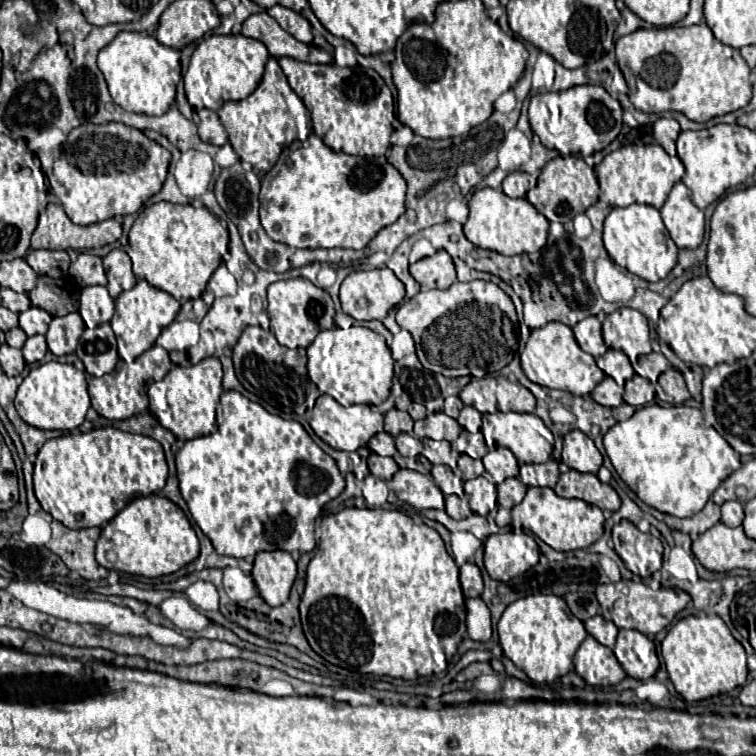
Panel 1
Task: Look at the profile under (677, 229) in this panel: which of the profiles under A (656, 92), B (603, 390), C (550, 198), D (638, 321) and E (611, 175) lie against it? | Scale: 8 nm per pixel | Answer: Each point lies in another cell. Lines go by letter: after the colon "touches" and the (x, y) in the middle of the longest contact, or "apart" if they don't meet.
A: apart
B: apart
C: apart
D: apart
E: touches (669, 192)

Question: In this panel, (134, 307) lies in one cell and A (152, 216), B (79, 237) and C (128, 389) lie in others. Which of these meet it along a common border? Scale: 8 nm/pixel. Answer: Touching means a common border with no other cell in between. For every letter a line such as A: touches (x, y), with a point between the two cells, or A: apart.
A: touches (159, 288)
B: apart
C: touches (137, 356)

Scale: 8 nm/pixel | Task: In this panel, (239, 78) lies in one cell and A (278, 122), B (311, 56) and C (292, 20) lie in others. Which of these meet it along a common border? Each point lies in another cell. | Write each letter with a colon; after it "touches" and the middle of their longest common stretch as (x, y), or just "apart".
A: touches (252, 91)
B: touches (259, 41)
C: apart

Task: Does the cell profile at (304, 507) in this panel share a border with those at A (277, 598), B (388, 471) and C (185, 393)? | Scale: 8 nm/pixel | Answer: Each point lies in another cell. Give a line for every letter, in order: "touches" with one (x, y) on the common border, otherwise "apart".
A: touches (273, 550)
B: apart
C: touches (216, 425)

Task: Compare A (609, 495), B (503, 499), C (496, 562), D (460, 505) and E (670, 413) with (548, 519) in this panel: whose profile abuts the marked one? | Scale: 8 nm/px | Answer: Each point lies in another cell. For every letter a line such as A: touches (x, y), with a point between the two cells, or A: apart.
A: touches (579, 499)
B: touches (521, 500)
C: touches (522, 532)
D: apart
E: apart

